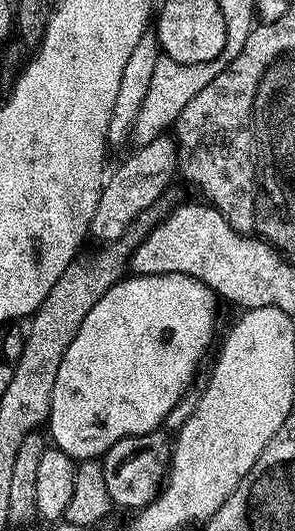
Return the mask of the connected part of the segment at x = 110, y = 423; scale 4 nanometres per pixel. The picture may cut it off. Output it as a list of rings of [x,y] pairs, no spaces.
[[[157,273],[147,277],[130,275],[112,286],[96,302],[92,311],[88,311],[84,323],[80,323],[80,331],[76,331],[72,343],[68,343],[68,351],[64,351],[64,359],[60,359],[60,371],[56,371],[56,387],[52,387],[52,403],[48,418],[48,437],[53,448],[64,451],[73,457],[75,462],[93,461],[101,458],[103,453],[110,450],[112,443],[116,443],[120,439],[155,432],[165,422],[167,415],[172,410],[179,408],[181,401],[178,400],[181,399],[182,392],[189,387],[190,379],[194,375],[194,368],[198,365],[198,359],[205,353],[206,347],[210,343],[214,301],[216,302],[216,295],[210,288],[183,273]]]

